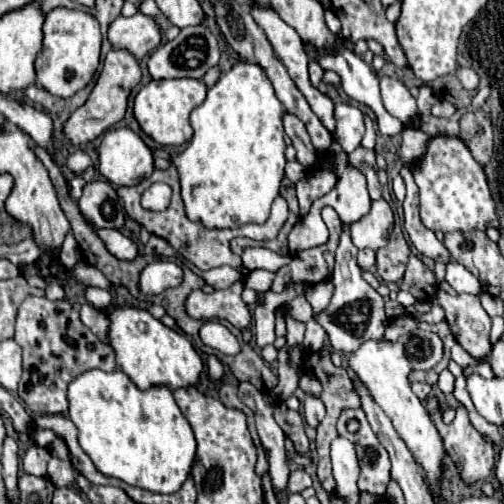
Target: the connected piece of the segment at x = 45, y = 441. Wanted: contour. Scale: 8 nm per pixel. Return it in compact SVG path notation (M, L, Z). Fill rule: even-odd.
M35 429L31 433L31 443L35 445L41 445L41 447L47 447L51 441L55 439L55 433L53 431L45 431L45 429Z

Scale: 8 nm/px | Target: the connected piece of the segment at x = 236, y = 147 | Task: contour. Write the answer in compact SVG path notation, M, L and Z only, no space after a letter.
M235 63L231 67L231 71L227 73L221 73L219 81L207 91L207 99L197 107L193 109L191 113L191 127L195 131L193 139L189 141L187 149L181 151L181 153L169 153L163 149L155 150L155 154L158 157L165 158L167 161L171 161L171 165L177 167L179 175L181 175L181 197L183 197L183 203L185 203L185 213L191 221L199 221L201 225L207 225L207 229L233 229L233 227L241 227L241 225L247 225L247 223L263 223L267 221L269 217L269 207L273 203L273 199L279 195L279 185L281 185L281 179L283 179L283 169L285 169L285 143L283 143L283 123L281 123L281 115L283 115L283 105L281 101L275 97L275 91L271 87L271 81L265 77L263 69L259 65L249 65L249 63Z

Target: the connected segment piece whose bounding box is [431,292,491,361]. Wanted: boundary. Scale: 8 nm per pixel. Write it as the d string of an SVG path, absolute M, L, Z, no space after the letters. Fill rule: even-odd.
M436 292L431 301L440 305L447 313L447 323L457 339L457 343L477 361L491 355L491 317L479 303L477 295L449 295Z

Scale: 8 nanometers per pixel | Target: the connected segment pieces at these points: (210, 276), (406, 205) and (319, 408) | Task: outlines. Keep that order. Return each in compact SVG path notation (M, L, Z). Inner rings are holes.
M217 267L217 269L211 269L211 271L195 271L199 277L205 279L207 285L211 285L213 289L225 289L229 287L233 281L239 279L239 269L231 269L231 267Z
M403 167L401 177L407 185L407 197L403 201L403 211L405 211L405 229L409 233L411 243L425 257L431 257L433 261L447 265L447 261L451 261L449 251L445 249L445 245L441 241L437 241L435 233L429 231L419 219L419 189L415 185L415 179L411 177L411 169Z
M305 395L303 407L305 407L305 421L307 421L307 425L313 427L313 429L317 429L319 423L323 421L323 417L325 417L325 405L321 403L319 397Z

